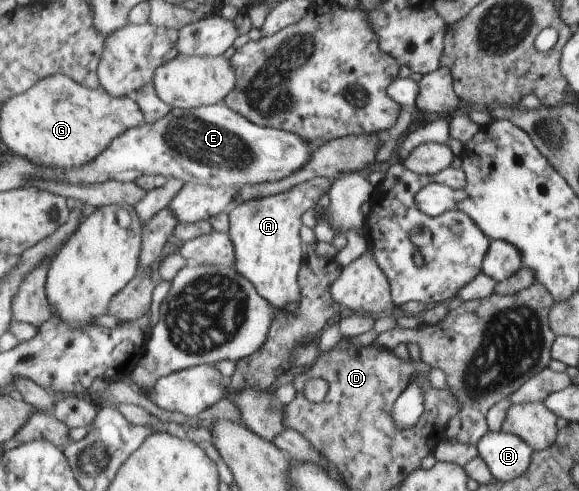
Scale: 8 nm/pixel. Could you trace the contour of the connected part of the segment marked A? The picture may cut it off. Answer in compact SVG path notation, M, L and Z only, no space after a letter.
M316 177L300 182L286 192L267 197L254 198L240 204L234 204L229 210L229 233L235 244L234 267L246 280L250 280L255 288L276 310L286 308L292 302L300 300L299 271L302 270L302 242L300 242L300 218L312 208L322 194L329 194L330 182L326 177Z

